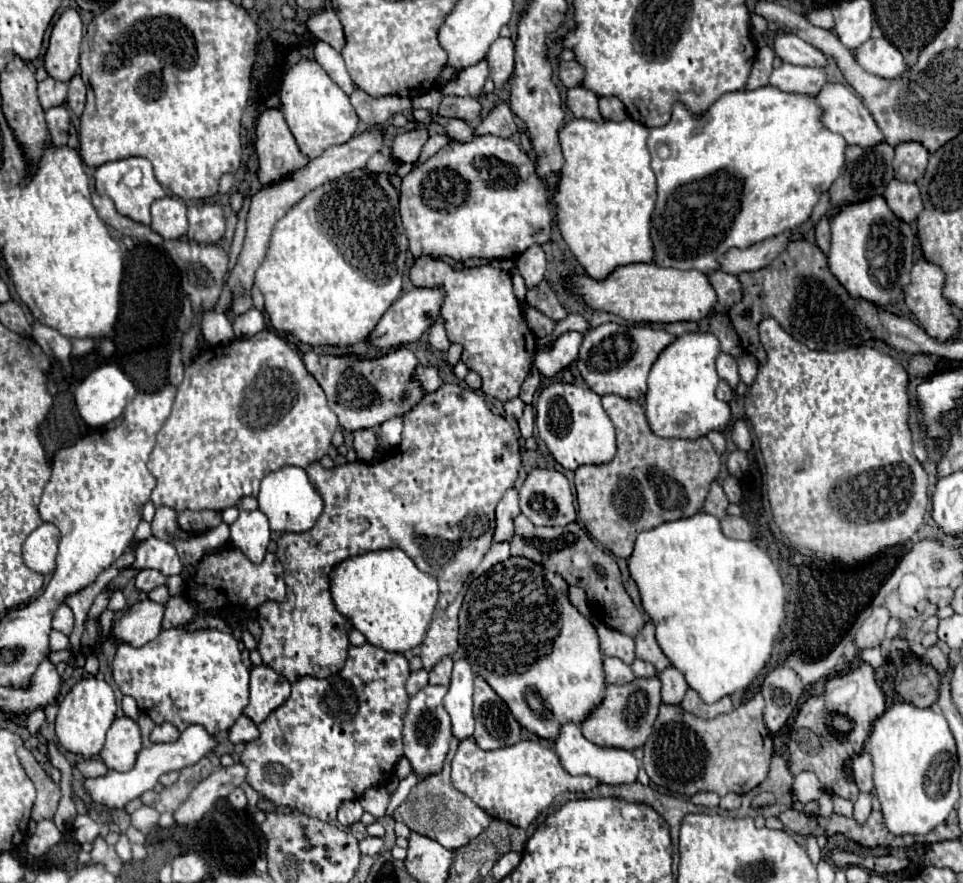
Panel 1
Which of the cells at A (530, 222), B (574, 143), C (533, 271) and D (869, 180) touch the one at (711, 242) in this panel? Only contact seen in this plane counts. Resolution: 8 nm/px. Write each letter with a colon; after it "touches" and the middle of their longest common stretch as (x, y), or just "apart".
A: apart
B: touches (656, 194)
C: apart
D: touches (841, 168)

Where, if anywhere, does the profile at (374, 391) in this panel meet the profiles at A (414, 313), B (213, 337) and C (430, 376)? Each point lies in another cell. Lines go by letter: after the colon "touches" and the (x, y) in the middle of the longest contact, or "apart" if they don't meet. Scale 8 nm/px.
A: touches (394, 348)
B: apart
C: touches (413, 371)

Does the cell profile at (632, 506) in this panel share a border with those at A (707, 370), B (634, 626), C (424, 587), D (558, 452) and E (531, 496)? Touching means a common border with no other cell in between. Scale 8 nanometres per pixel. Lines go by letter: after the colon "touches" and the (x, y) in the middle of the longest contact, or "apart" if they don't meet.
A: touches (660, 435)
B: touches (596, 541)
C: apart
D: touches (614, 436)
E: touches (575, 499)

